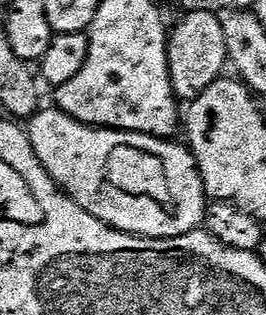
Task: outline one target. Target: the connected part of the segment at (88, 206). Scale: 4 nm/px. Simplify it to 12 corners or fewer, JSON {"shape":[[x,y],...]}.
{"shape":[[28,122],[37,157],[83,211],[136,237],[202,228],[188,144]]}

